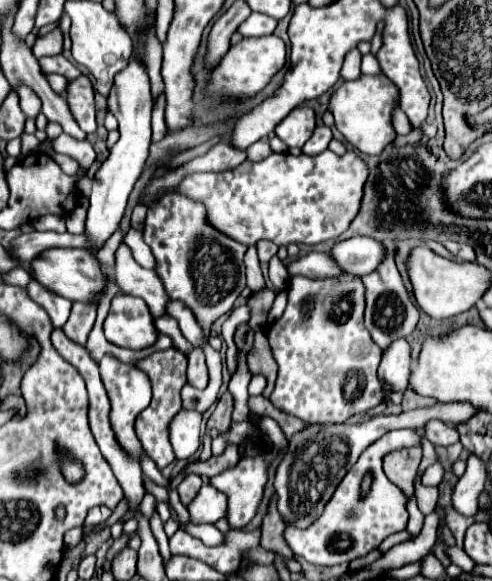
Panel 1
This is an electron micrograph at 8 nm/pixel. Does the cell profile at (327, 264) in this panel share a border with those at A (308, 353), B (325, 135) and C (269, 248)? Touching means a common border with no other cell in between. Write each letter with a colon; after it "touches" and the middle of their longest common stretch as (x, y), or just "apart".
A: touches (316, 278)
B: apart
C: apart

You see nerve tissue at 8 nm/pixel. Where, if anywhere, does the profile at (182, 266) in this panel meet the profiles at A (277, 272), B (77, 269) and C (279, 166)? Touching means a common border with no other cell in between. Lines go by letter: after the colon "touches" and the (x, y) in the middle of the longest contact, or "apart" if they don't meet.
A: apart
B: apart
C: touches (208, 221)

